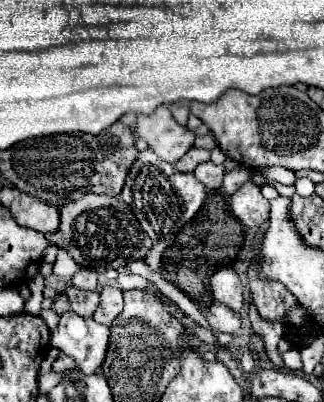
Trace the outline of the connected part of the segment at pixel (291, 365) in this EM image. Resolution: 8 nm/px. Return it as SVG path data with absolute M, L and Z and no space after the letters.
M290 349L282 355L284 359L284 365L290 369L290 371L300 371L302 369L302 359L300 359L300 351L298 349Z

